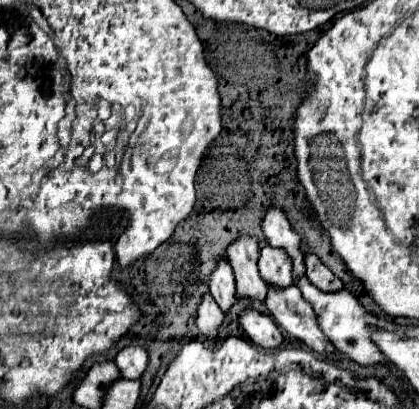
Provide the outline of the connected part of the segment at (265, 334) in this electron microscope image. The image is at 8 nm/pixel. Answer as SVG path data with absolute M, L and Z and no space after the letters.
M243 309L239 315L239 325L255 345L261 345L265 349L275 349L283 341L283 333L275 325L275 321L255 309Z

